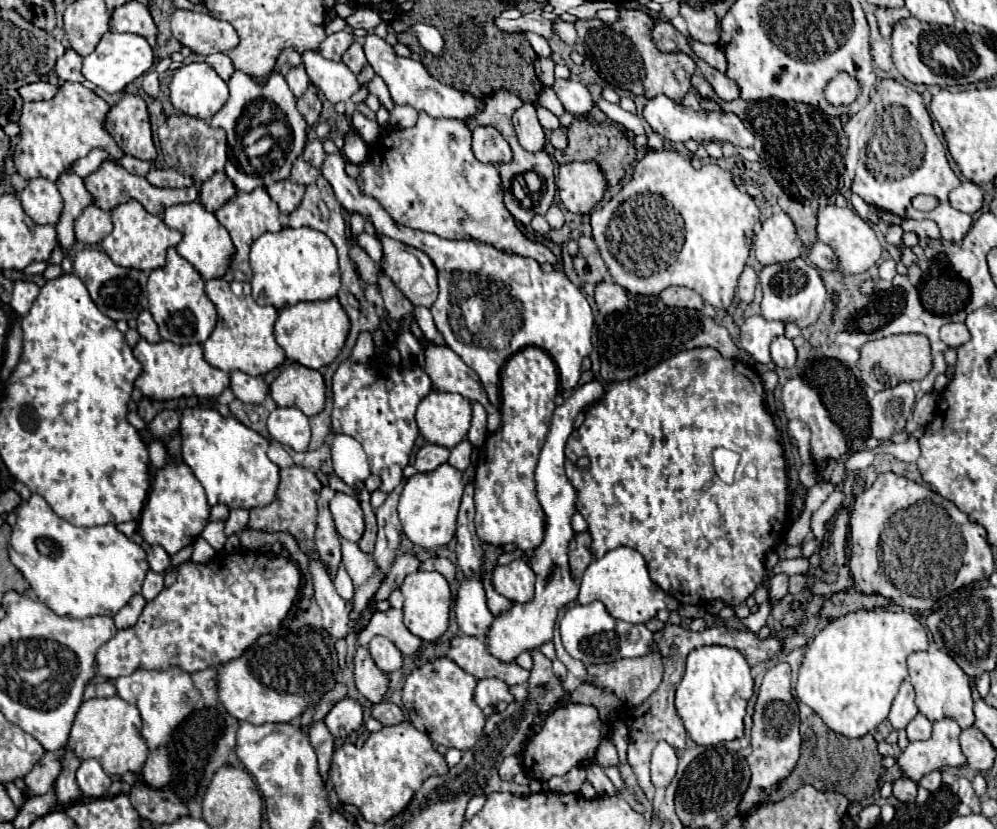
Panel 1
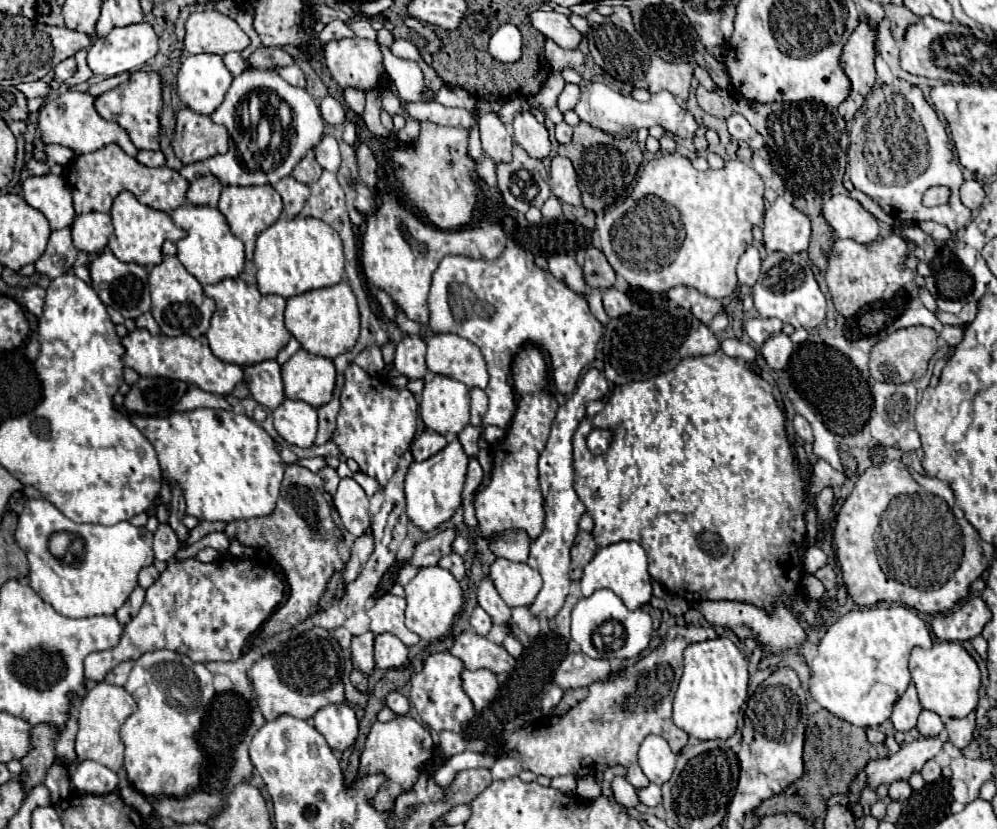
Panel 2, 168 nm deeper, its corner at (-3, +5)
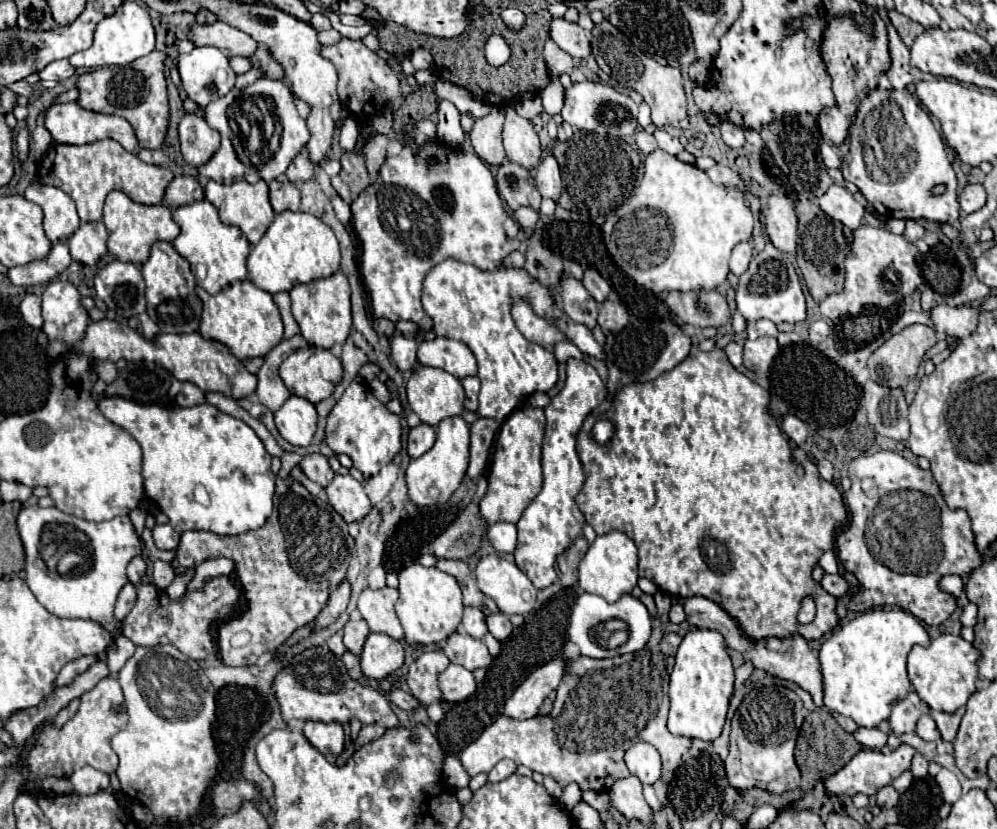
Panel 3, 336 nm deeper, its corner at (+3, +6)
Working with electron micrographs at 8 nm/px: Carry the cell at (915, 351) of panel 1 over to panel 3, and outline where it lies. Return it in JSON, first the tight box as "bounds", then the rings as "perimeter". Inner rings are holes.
{"bounds":[869,325,935,387],"perimeter":[[[909,325],[903,331],[891,335],[871,357],[869,357],[869,371],[875,383],[887,387],[905,387],[909,381],[915,379],[917,367],[923,361],[923,355],[935,345],[935,331],[927,325]]]}

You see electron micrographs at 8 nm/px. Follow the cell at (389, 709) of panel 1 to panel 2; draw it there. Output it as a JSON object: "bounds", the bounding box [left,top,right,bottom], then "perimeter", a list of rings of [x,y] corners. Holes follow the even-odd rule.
{"bounds":[387,692,411,714],"perimeter":[[[391,692],[391,694],[387,696],[387,706],[389,706],[395,714],[407,714],[407,712],[411,710],[409,700],[407,700],[403,694],[399,694],[399,692]]]}

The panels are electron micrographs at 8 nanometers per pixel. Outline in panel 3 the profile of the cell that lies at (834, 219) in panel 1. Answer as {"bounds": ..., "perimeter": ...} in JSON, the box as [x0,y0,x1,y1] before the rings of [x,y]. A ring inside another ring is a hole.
{"bounds":[819,185,865,231],"perimeter":[[[831,185],[827,193],[819,199],[819,207],[831,219],[837,219],[839,223],[843,223],[849,231],[855,231],[863,225],[865,209],[859,201],[855,201],[855,197],[845,187]]]}

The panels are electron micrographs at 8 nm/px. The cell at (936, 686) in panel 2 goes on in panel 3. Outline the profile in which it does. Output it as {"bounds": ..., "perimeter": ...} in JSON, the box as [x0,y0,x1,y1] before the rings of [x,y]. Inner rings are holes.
{"bounds":[907,635,977,713],"perimeter":[[[939,635],[931,641],[929,647],[915,645],[907,659],[907,673],[913,689],[919,699],[929,705],[933,711],[955,713],[959,707],[967,703],[967,699],[975,693],[977,679],[977,649],[955,635]]]}

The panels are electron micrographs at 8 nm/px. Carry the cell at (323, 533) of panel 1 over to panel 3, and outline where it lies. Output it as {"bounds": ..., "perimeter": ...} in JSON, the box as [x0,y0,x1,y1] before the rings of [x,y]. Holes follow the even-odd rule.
{"bounds":[299,453,335,487],"perimeter":[[[317,453],[303,457],[303,461],[301,461],[299,465],[301,465],[303,473],[305,473],[311,481],[315,481],[315,483],[319,483],[319,485],[323,485],[323,487],[327,487],[327,485],[333,481],[333,477],[335,477],[335,471],[329,467],[327,457],[317,455]]]}

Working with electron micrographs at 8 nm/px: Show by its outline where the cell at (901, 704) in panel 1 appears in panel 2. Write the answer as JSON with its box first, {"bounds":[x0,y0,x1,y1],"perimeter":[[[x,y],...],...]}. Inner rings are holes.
{"bounds":[891,684,923,732],"perimeter":[[[909,684],[907,692],[897,700],[897,704],[895,704],[895,708],[893,708],[891,722],[893,722],[895,730],[899,730],[899,732],[909,732],[911,728],[915,728],[921,710],[923,710],[923,706],[921,706],[921,702],[919,702],[919,698],[917,698],[915,684]]]}

